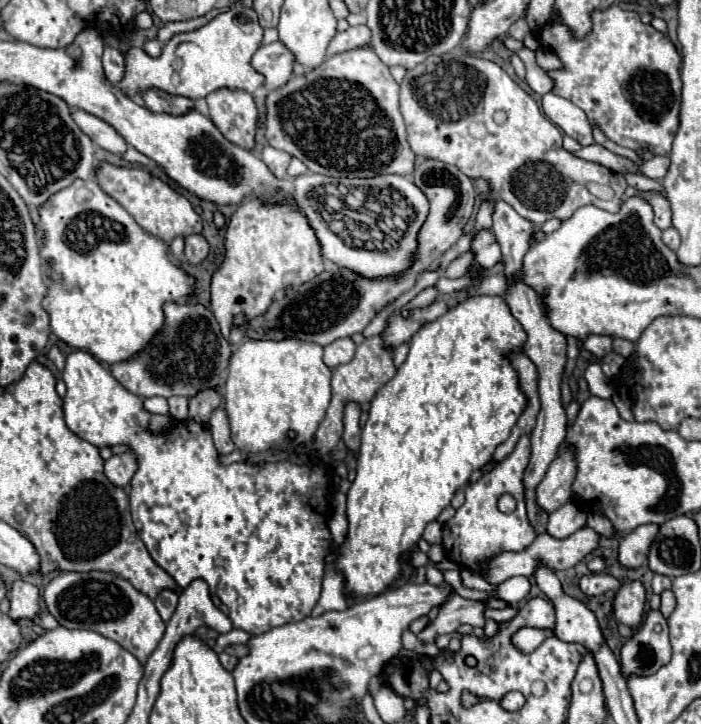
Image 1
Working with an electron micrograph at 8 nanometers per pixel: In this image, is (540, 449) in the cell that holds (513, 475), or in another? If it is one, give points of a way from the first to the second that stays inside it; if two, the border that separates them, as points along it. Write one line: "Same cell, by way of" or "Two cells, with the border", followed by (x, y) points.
Two cells, with the border (530, 435), (531, 459), (529, 466), (525, 470), (523, 482), (526, 488), (525, 498), (528, 519), (533, 528), (536, 528), (538, 534)

